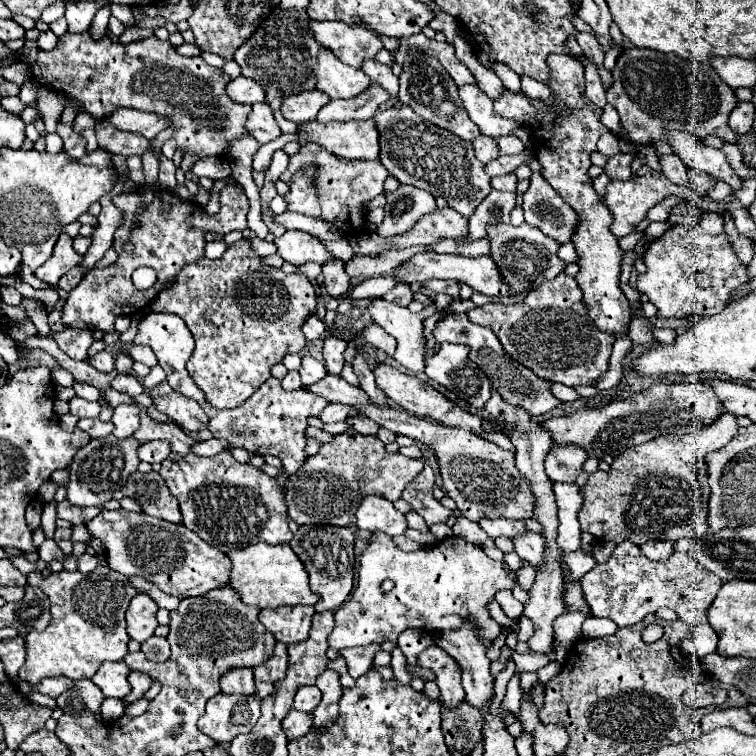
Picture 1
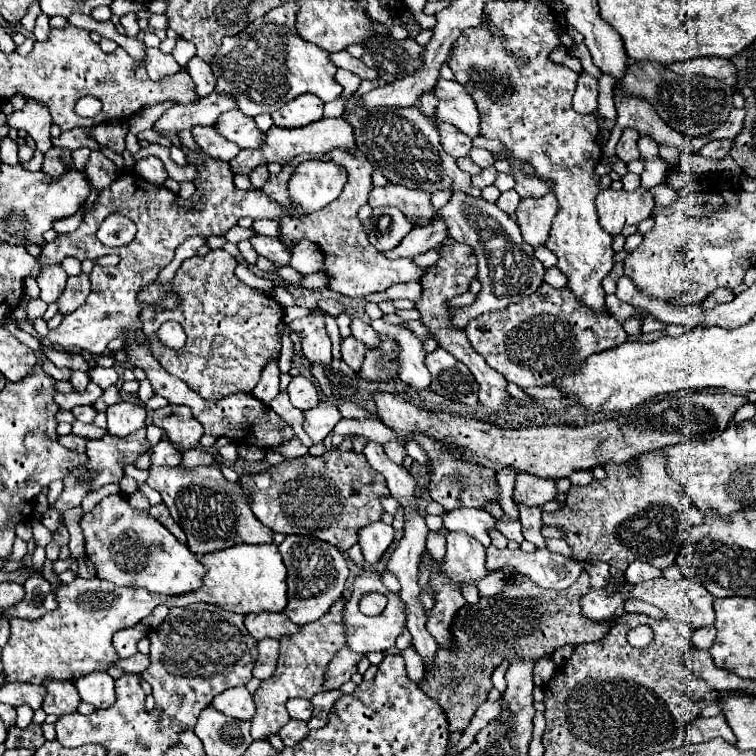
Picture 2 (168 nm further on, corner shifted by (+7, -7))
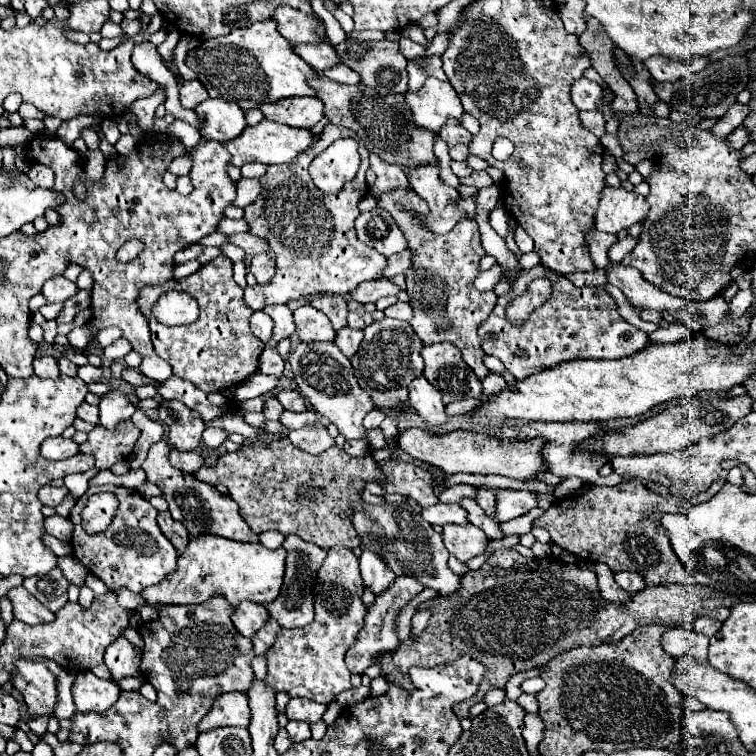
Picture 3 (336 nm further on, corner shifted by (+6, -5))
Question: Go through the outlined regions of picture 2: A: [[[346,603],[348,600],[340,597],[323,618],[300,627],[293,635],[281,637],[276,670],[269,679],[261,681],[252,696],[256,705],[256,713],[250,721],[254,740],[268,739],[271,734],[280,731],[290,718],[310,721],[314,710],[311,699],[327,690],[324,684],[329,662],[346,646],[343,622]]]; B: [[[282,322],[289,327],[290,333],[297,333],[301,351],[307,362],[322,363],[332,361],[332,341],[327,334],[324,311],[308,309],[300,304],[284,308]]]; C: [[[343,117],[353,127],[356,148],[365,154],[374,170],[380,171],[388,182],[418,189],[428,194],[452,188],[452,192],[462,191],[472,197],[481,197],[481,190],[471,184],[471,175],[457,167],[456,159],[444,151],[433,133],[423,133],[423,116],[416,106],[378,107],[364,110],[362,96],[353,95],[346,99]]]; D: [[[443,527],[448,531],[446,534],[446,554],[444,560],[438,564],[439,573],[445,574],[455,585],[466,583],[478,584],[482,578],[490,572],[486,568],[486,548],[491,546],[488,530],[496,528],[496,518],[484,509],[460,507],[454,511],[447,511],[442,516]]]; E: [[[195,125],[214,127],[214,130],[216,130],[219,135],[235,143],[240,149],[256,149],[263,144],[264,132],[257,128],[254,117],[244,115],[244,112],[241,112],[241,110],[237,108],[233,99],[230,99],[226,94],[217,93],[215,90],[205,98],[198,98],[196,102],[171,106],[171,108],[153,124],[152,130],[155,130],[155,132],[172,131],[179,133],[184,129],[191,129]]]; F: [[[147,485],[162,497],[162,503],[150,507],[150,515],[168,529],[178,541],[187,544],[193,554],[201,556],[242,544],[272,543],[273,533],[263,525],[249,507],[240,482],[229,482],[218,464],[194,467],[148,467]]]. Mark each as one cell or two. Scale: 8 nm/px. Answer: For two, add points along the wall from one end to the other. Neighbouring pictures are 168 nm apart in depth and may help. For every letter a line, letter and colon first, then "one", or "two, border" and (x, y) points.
A: two, border (310, 700), (304, 697), (290, 698), (285, 704), (290, 717)
B: two, border (314, 310), (291, 320), (287, 324)
C: one
D: two, border (448, 532), (463, 531), (473, 536), (486, 547)
E: two, border (236, 108), (223, 112), (211, 125)
F: two, border (162, 503), (184, 533), (187, 543)

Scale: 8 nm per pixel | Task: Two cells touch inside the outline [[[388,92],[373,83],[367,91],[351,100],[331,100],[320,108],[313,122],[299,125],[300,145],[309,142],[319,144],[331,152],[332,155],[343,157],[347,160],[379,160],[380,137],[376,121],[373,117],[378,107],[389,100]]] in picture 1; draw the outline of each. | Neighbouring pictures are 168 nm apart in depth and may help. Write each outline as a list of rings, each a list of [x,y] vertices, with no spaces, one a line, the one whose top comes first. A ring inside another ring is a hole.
[[[373,83],[367,91],[356,96],[351,100],[331,100],[324,107],[320,108],[316,121],[322,124],[330,124],[331,122],[348,122],[352,120],[369,120],[373,118],[378,107],[386,100],[389,100],[388,92]]]
[[[313,120],[299,125],[300,145],[319,144],[332,155],[347,160],[379,160],[380,137],[376,121],[352,120],[322,124]]]

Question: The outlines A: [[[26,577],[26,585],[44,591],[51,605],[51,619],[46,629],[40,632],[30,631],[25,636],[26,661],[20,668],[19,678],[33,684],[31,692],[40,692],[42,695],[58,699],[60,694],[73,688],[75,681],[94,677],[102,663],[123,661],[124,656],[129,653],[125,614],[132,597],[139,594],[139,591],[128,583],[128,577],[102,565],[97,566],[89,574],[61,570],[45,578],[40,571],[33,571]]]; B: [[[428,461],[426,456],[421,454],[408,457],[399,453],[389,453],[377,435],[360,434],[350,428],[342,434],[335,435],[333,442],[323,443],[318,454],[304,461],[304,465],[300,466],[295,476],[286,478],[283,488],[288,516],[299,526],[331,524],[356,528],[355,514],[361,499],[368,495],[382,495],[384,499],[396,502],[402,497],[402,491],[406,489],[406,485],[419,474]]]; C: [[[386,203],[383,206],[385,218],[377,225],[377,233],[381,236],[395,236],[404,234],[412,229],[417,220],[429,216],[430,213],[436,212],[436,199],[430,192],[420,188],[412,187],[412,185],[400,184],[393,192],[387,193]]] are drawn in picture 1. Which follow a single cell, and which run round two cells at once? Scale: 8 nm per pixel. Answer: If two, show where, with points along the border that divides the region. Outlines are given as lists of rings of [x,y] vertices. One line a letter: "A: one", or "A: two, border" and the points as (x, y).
A: two, border (74, 681), (65, 675), (56, 675), (42, 679), (33, 685)
B: one
C: one

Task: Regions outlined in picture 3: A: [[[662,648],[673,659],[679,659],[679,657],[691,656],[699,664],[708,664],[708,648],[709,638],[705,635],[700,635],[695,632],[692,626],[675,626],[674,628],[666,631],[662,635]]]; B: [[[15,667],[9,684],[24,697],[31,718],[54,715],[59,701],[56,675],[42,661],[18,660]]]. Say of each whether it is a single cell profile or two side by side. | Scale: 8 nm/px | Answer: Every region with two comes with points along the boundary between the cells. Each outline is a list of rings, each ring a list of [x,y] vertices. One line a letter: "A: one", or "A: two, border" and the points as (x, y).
A: one
B: one

